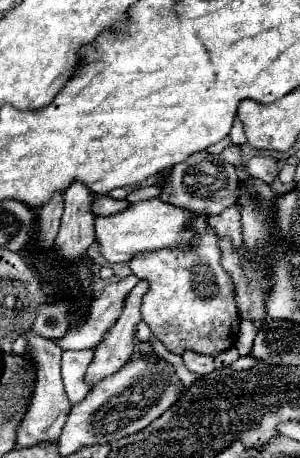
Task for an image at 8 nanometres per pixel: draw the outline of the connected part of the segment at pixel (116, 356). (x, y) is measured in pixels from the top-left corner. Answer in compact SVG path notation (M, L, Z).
M138 280L138 284L130 290L130 294L124 298L124 304L122 304L122 312L118 316L118 320L114 322L114 326L104 334L104 340L100 344L96 344L94 348L94 358L88 366L88 372L86 372L86 378L84 382L94 388L98 382L102 382L106 376L112 376L116 374L132 356L134 352L134 346L136 346L136 326L142 322L142 316L140 316L140 304L142 304L142 296L146 294L148 290L148 282L146 280Z

